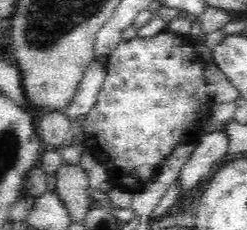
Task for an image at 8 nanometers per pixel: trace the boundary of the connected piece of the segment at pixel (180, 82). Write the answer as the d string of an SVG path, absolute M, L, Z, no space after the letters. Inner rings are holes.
M163 30L154 36L140 37L136 35L130 40L122 39L117 48L110 53L108 60L105 62L105 69L106 76L98 93L98 98L83 122L84 144L91 148L94 156L107 168L109 178L114 184L123 189L140 189L154 180L160 164L172 154L172 150L178 144L190 144L198 140L200 128L211 116L210 108L213 104L210 101L209 86L206 84L205 76L203 75L203 61L197 56L194 47L187 37Z

